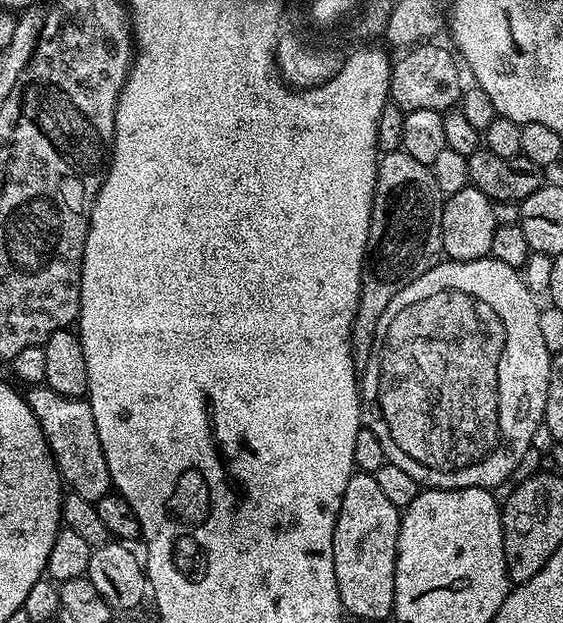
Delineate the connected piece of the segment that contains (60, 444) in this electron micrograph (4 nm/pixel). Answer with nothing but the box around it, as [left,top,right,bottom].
[26,384,113,501]

